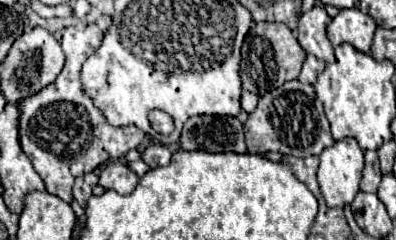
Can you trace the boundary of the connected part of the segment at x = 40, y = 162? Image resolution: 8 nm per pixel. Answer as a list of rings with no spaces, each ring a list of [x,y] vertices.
[[[96,24],[70,26],[62,34],[62,50],[66,54],[66,66],[54,84],[46,86],[38,94],[22,102],[20,116],[20,144],[22,150],[32,160],[36,172],[46,184],[46,190],[64,202],[72,202],[72,182],[70,164],[74,160],[84,160],[86,170],[98,168],[108,158],[122,158],[128,150],[138,148],[144,140],[144,132],[136,126],[112,126],[104,120],[104,114],[92,104],[90,96],[84,96],[80,88],[80,68],[96,48],[102,44],[102,30]]]

